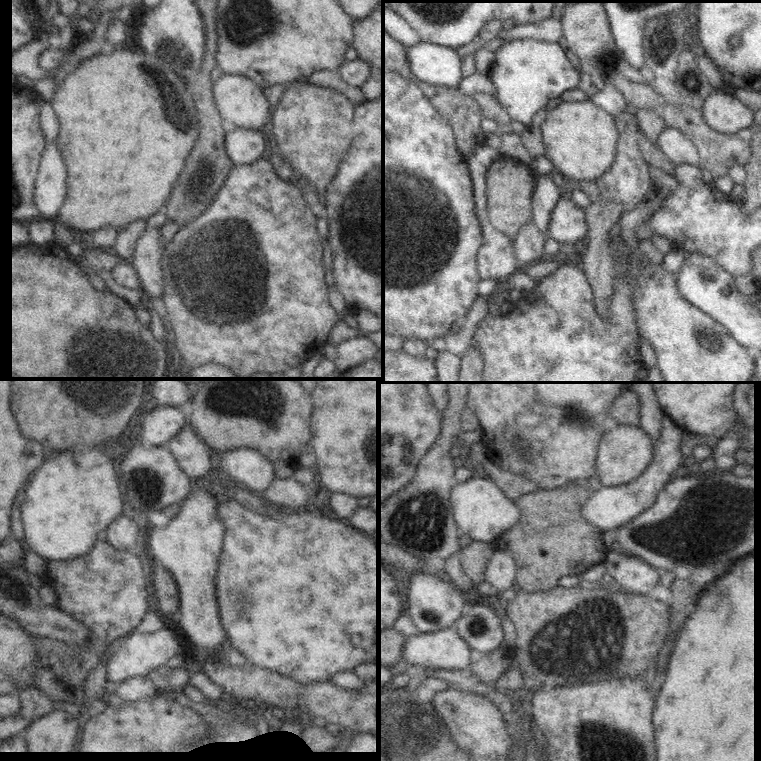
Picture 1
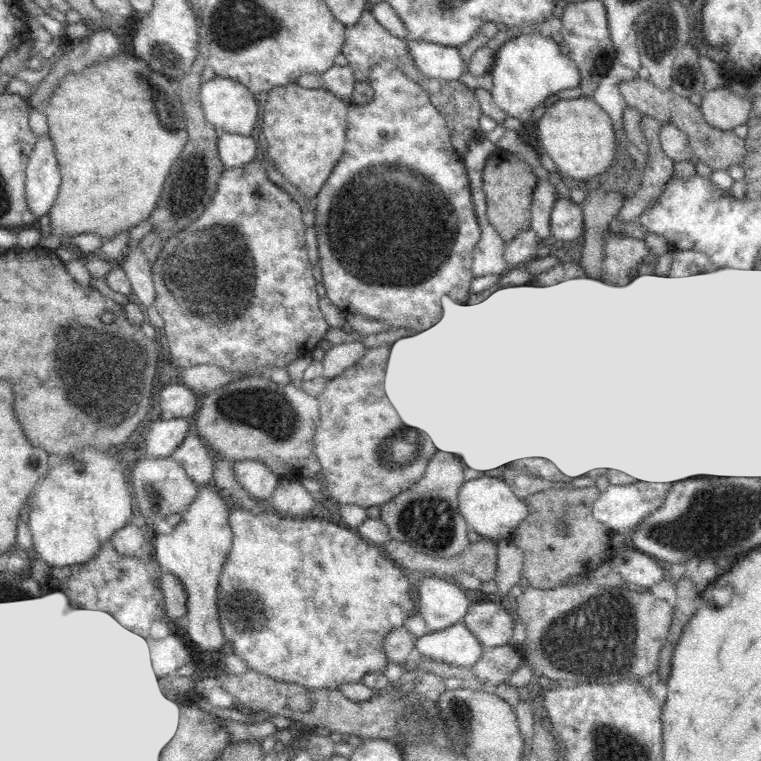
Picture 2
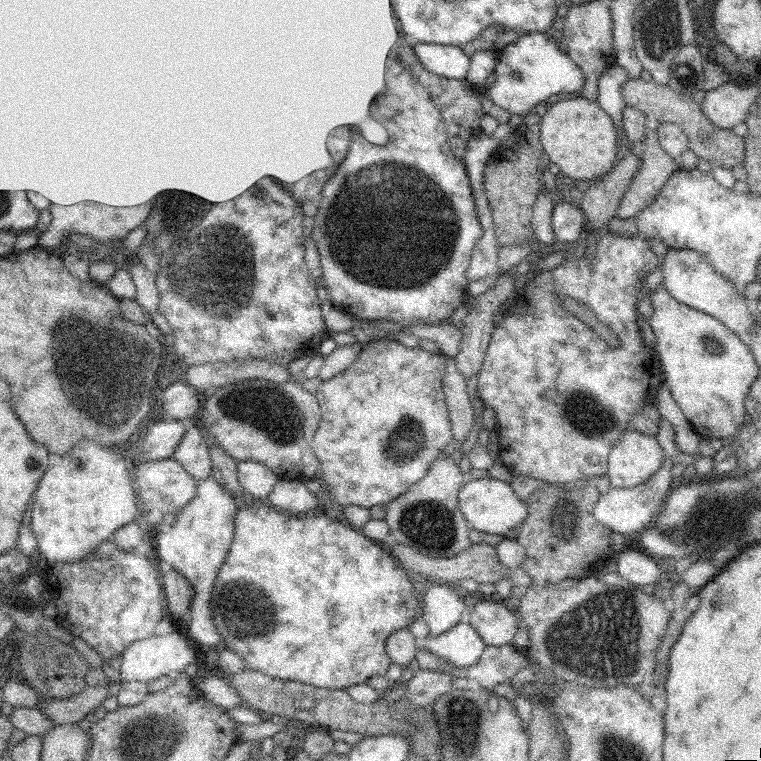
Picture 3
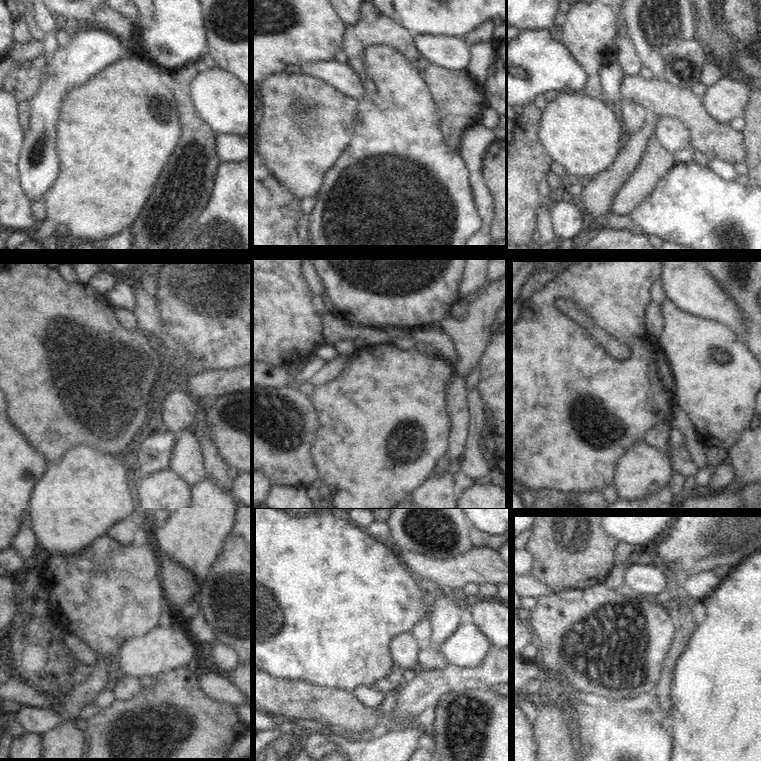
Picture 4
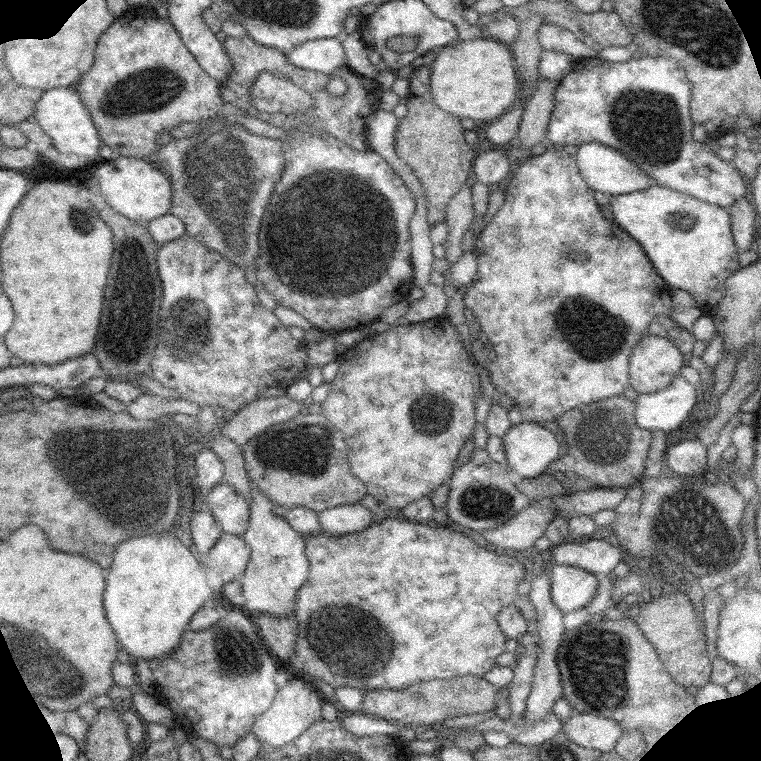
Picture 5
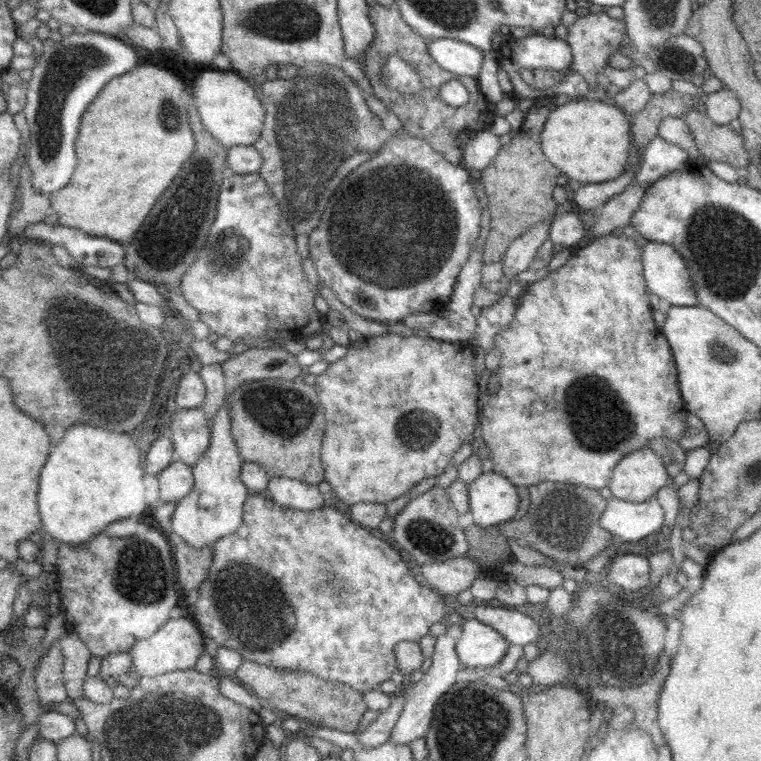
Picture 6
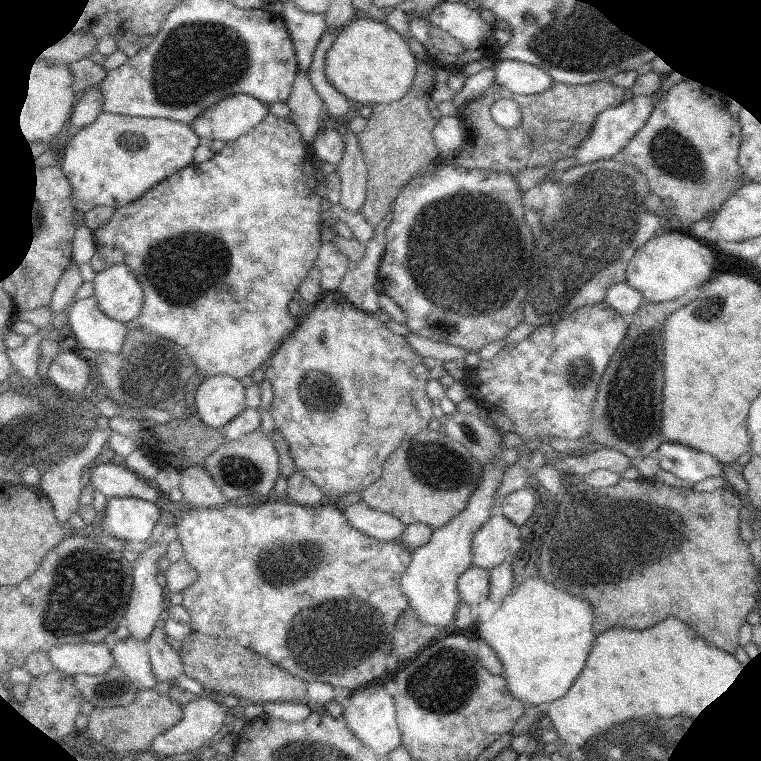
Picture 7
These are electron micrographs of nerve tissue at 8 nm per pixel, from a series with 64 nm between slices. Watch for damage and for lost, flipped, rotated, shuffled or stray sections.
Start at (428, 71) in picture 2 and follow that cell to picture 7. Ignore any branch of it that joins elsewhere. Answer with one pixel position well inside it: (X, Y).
(512, 76)

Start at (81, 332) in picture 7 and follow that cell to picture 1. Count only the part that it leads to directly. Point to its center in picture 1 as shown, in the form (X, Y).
(611, 507)

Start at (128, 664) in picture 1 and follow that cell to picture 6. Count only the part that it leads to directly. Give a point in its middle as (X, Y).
(179, 646)

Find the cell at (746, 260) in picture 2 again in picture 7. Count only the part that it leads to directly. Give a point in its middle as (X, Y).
(206, 47)

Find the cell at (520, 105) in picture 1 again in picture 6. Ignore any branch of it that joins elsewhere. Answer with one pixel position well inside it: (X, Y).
(537, 52)

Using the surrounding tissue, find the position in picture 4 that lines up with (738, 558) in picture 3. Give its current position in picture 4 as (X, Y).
(745, 567)

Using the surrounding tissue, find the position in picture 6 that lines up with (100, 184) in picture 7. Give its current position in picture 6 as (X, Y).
(721, 406)

